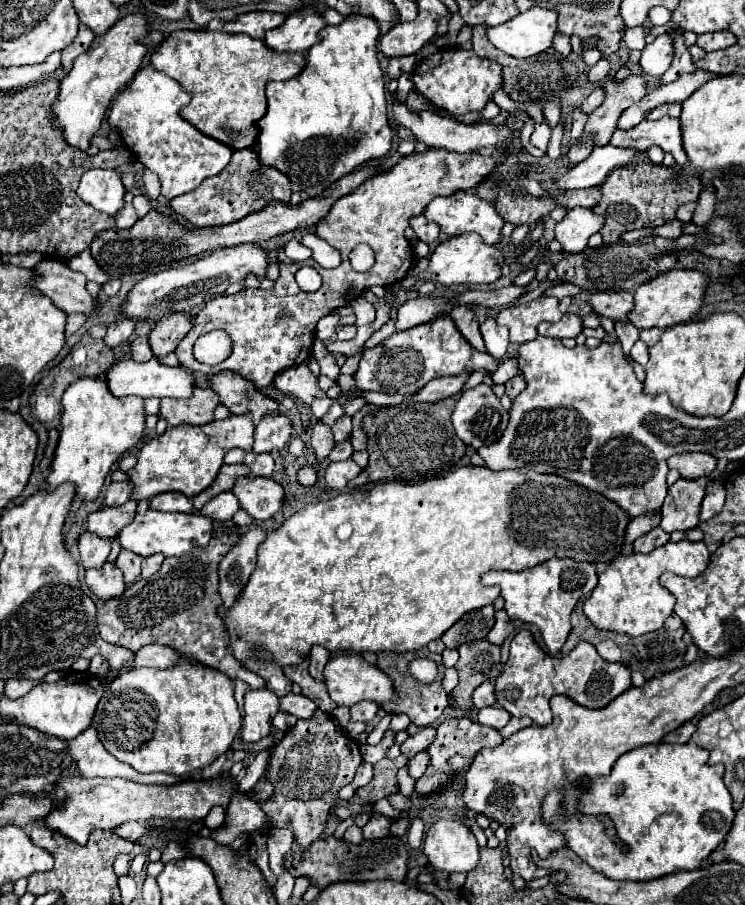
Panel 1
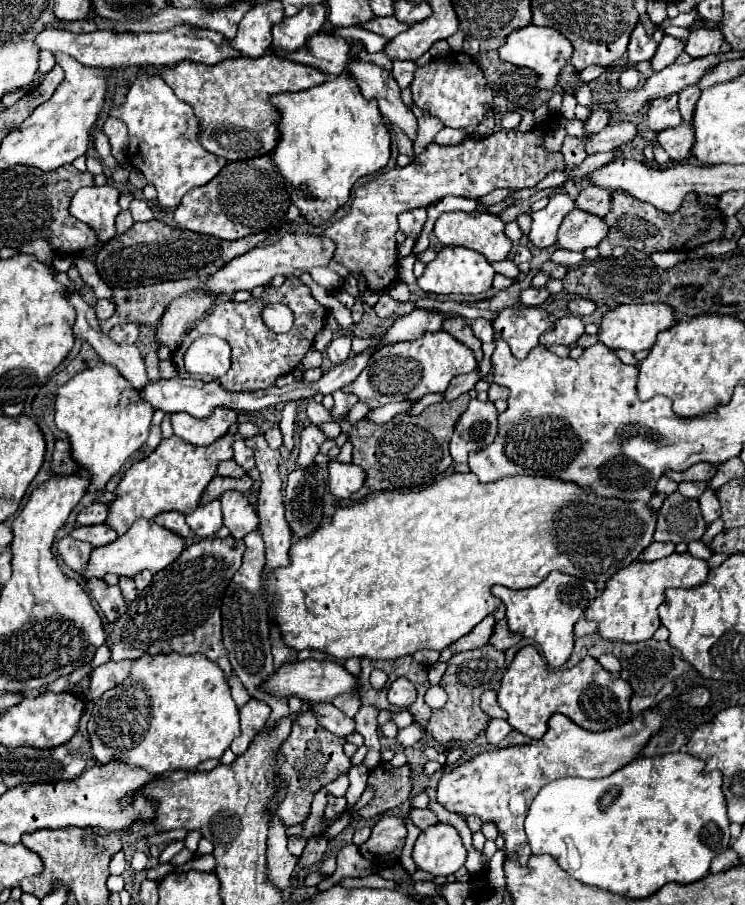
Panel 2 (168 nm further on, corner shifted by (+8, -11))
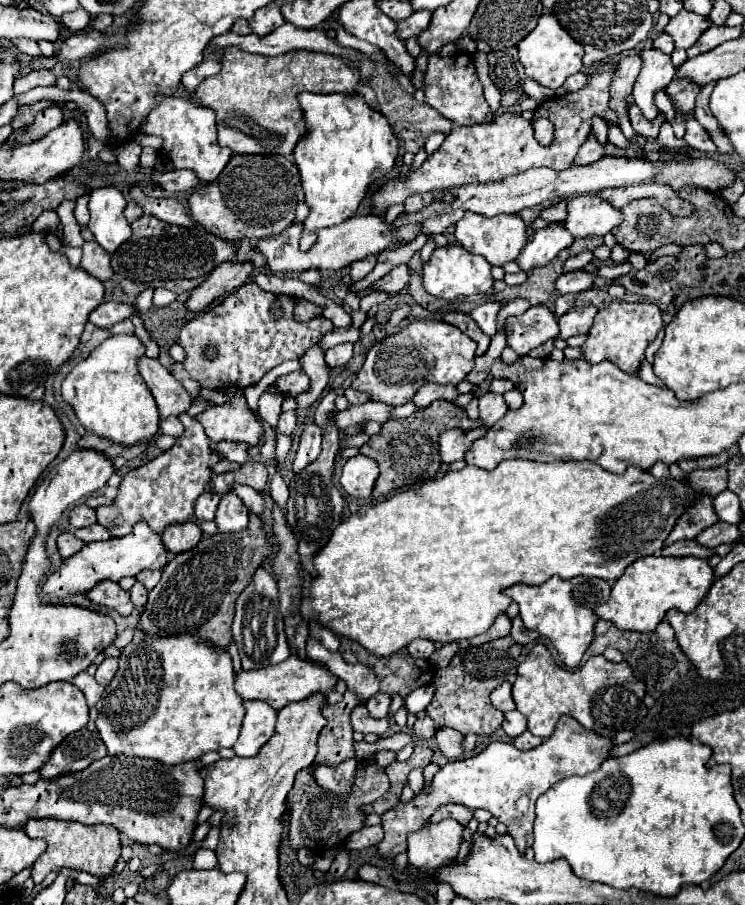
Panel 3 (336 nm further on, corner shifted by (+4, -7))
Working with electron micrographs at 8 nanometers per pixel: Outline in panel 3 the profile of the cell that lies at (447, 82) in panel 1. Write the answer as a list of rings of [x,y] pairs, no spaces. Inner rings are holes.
[[[458,52],[454,56],[438,56],[432,54],[428,58],[428,72],[424,78],[424,102],[438,110],[444,118],[458,126],[474,126],[474,124],[486,124],[492,120],[492,112],[484,100],[482,84],[476,74],[476,66],[472,62],[470,54]]]

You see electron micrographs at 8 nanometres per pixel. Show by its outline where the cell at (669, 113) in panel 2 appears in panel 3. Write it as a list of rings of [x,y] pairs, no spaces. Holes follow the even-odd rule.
[[[672,80],[666,86],[666,94],[672,100],[672,104],[682,112],[682,114],[690,114],[694,110],[694,100],[698,94],[700,86],[686,82],[686,80]]]

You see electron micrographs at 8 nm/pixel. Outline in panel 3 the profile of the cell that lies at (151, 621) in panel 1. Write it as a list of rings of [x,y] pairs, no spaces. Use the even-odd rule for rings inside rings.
[[[250,514],[250,524],[240,534],[214,534],[206,536],[196,544],[196,548],[182,552],[180,556],[174,556],[162,570],[162,580],[156,584],[156,588],[150,590],[148,602],[140,614],[138,630],[146,632],[148,636],[180,636],[180,634],[192,634],[198,636],[202,642],[210,642],[212,646],[218,646],[226,650],[232,642],[232,618],[234,618],[234,602],[238,594],[248,586],[254,570],[264,564],[268,556],[274,554],[274,540],[266,534],[264,524]]]

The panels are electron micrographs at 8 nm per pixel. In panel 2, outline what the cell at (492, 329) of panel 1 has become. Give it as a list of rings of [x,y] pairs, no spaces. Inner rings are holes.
[[[476,318],[474,324],[472,324],[472,330],[474,330],[476,338],[482,340],[482,342],[492,342],[492,340],[494,340],[492,324],[490,324],[488,320],[484,320],[484,318]]]

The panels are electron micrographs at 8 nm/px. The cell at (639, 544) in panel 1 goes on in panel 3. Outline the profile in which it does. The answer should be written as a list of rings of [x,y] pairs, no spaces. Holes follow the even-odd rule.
[[[678,540],[676,544],[664,546],[662,556],[698,556],[698,558],[710,558],[712,550],[696,544],[696,540]]]

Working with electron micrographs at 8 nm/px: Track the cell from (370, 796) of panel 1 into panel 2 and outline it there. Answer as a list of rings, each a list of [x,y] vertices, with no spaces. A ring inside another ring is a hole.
[[[404,764],[402,768],[376,766],[374,770],[370,770],[368,784],[376,788],[376,796],[358,814],[362,818],[374,818],[390,808],[400,806],[412,792],[410,774],[412,774],[410,764]]]

